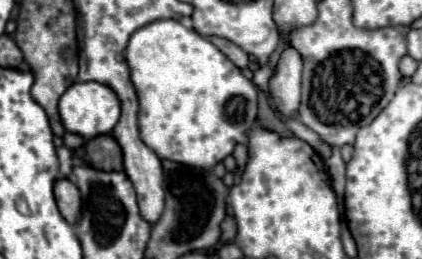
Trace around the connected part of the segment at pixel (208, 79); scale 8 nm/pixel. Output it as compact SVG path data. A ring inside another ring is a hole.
M157 19L129 37L125 61L139 99L141 139L161 159L193 169L213 169L219 161L233 153L237 143L247 143L247 133L257 119L257 89L209 39L183 27L181 21Z

